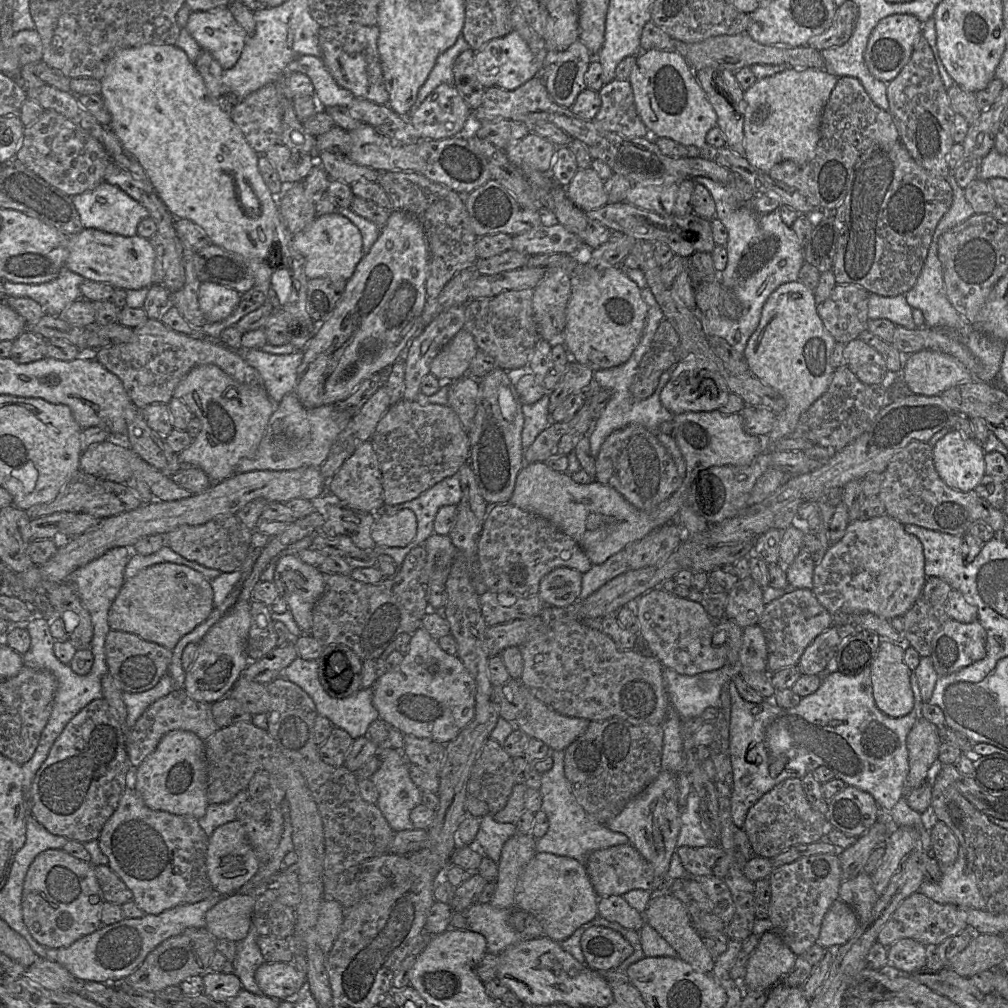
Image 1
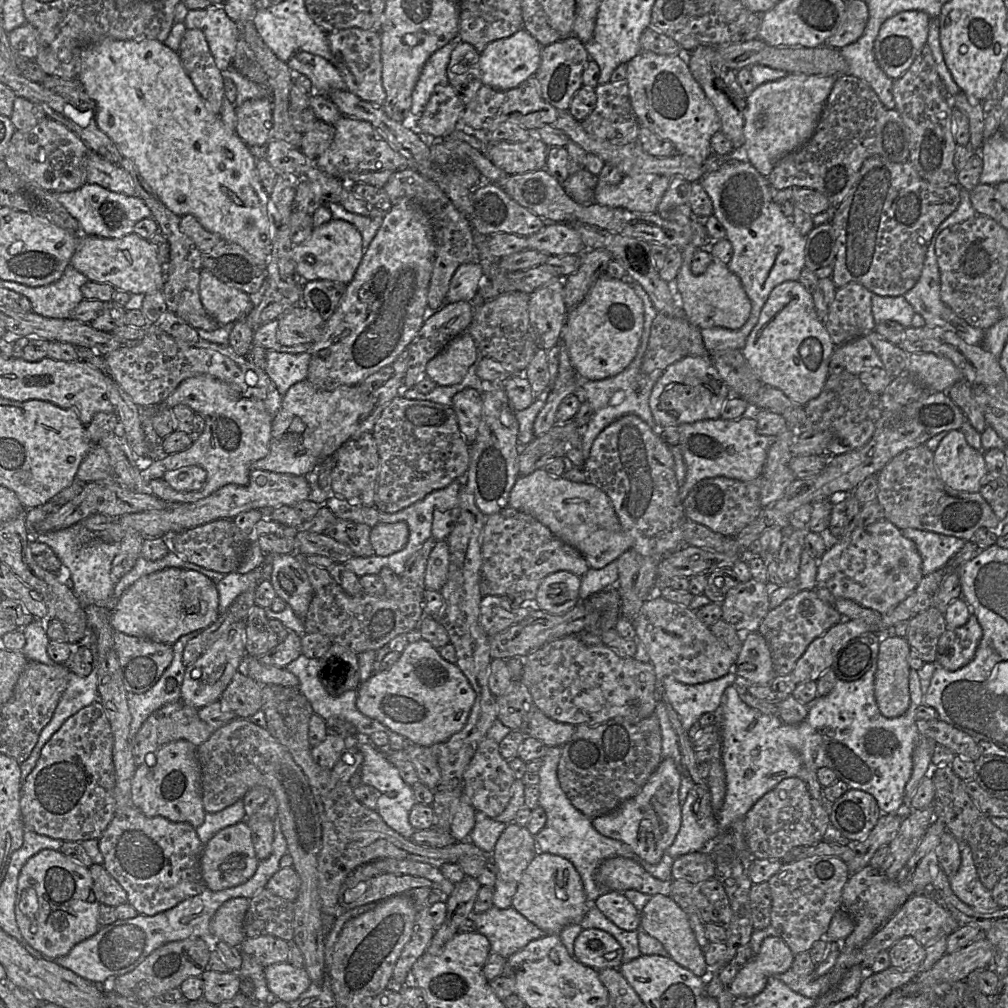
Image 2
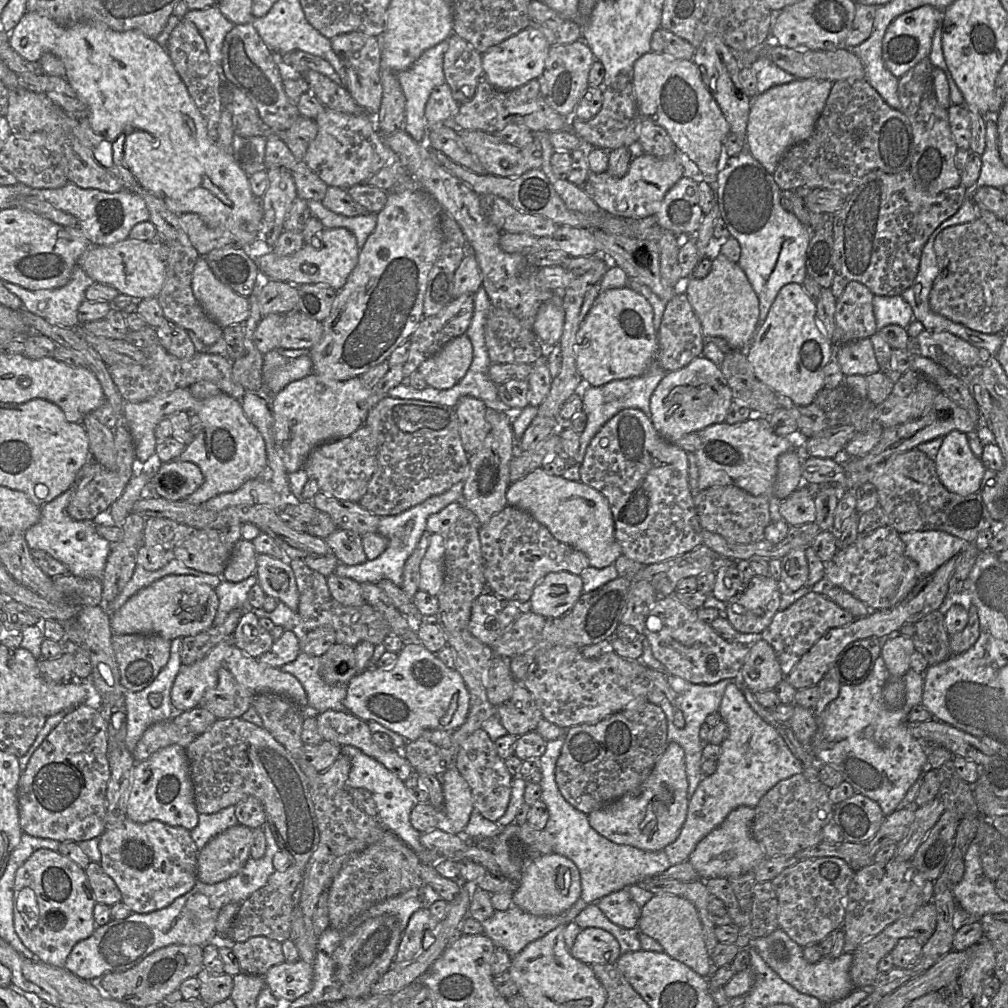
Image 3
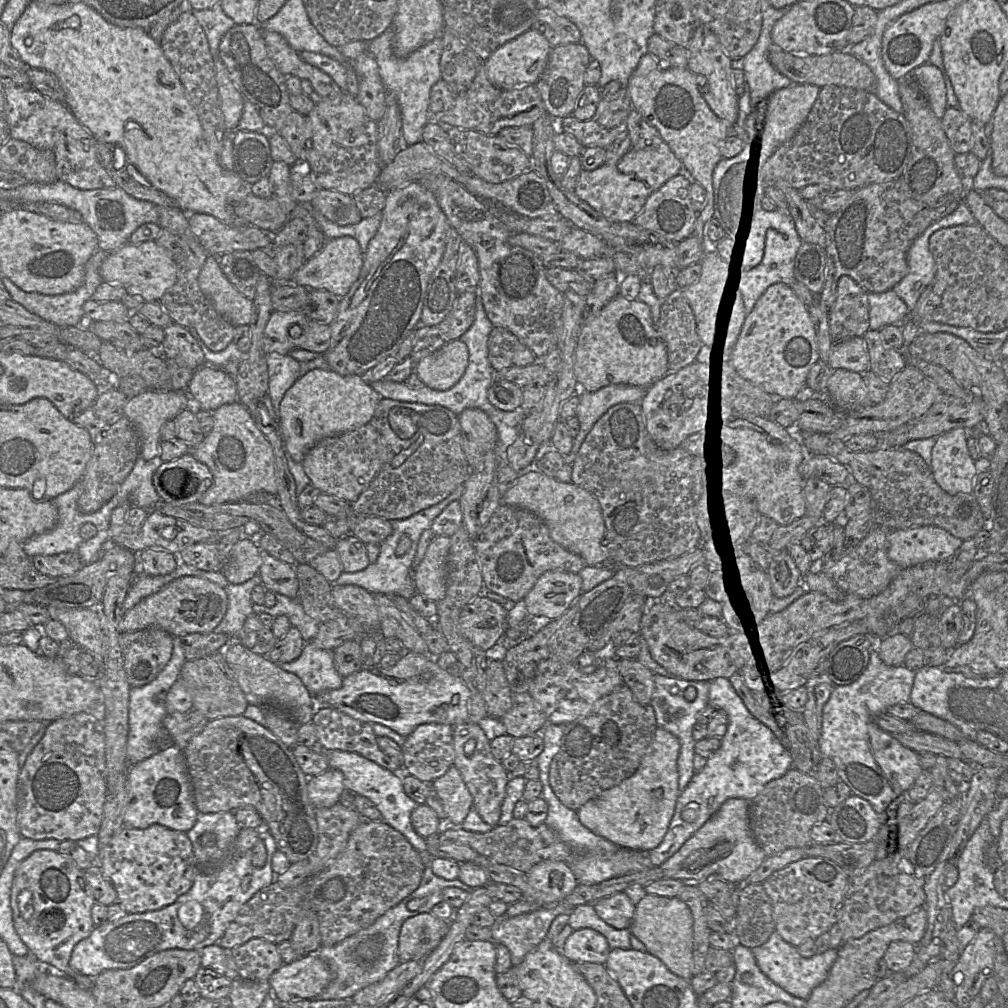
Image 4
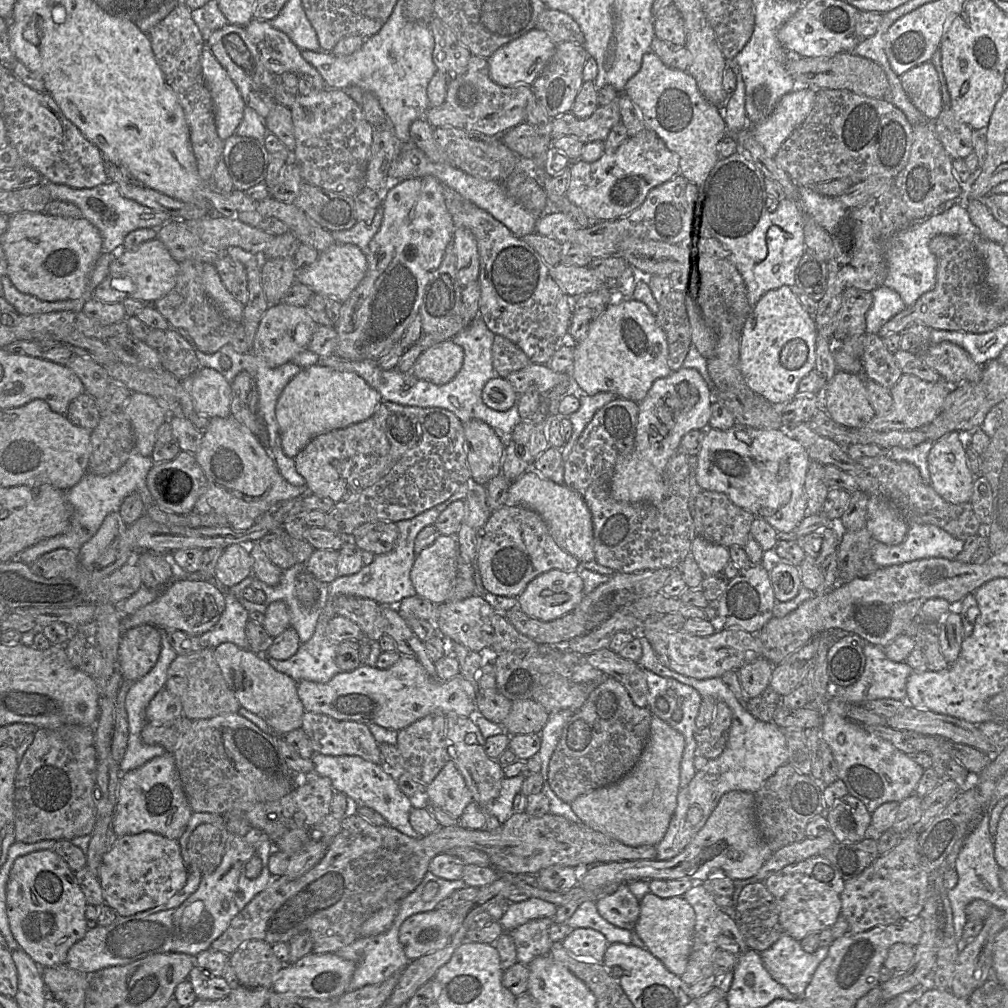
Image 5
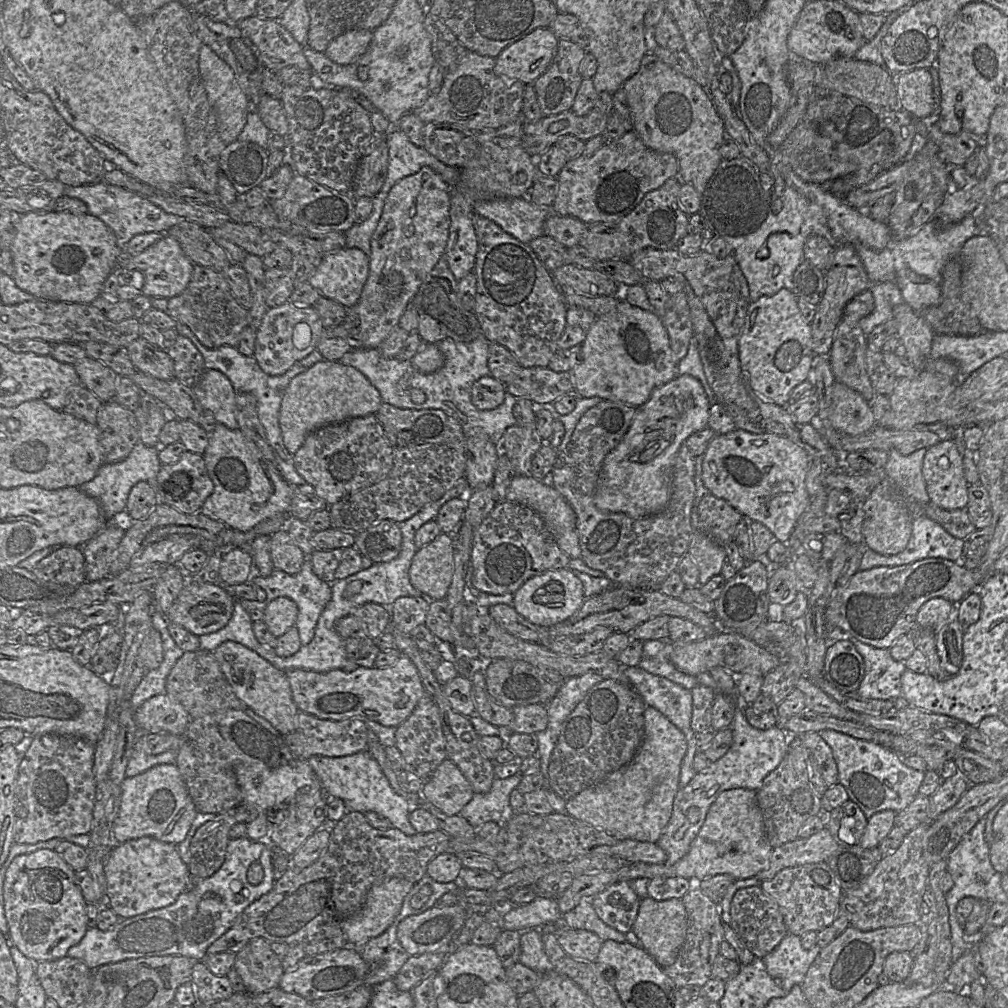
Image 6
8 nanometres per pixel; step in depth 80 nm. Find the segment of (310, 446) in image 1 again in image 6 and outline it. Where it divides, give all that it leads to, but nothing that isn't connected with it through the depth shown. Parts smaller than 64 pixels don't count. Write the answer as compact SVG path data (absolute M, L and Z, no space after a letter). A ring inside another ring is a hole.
M339 361L317 362L295 376L286 388L279 413L284 445L294 455L311 432L352 418L375 415L381 403L378 390L357 369Z

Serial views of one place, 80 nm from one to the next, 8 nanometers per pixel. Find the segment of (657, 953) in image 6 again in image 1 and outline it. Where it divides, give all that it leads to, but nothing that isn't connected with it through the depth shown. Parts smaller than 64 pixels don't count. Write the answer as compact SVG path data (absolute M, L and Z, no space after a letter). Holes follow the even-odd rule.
M651 892L652 897L644 912L645 922L653 927L677 952L680 959L690 964L696 971L712 973L715 960L704 945L695 929L686 907L669 892Z

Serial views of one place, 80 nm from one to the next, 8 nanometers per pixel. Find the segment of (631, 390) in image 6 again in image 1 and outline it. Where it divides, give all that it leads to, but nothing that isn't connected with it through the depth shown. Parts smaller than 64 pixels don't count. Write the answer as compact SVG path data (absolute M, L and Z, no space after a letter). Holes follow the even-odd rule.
M578 265L570 277L571 295L566 307L566 325L561 338L566 351L575 362L593 372L625 363L637 347L645 325L647 306L640 296L640 289L617 266L596 269Z

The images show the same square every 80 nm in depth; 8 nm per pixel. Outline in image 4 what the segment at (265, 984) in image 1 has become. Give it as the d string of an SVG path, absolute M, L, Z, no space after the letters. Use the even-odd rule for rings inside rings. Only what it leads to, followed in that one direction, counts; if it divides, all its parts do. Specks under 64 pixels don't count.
M314 954L284 964L268 979L271 992L281 1002L315 999L332 979L328 965Z

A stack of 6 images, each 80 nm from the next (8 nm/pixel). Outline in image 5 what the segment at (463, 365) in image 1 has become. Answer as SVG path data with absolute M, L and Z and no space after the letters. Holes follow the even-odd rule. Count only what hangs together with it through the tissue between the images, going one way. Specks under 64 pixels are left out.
M446 340L423 350L411 372L418 380L441 386L457 375L463 360L463 348L451 340Z

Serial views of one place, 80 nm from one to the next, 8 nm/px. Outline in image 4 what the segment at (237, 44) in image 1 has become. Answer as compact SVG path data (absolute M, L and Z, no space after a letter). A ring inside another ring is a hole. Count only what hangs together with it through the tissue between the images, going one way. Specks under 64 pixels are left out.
M219 3L208 9L191 10L190 13L204 32L211 60L219 62L217 54L219 38L225 30L235 25L235 23L224 14Z

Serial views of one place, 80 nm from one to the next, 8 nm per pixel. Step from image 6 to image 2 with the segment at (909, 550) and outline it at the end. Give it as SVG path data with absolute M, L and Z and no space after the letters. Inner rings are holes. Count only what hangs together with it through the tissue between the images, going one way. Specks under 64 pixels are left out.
M906 528L902 535L913 541L922 559L922 574L943 568L965 544L965 540L932 531Z

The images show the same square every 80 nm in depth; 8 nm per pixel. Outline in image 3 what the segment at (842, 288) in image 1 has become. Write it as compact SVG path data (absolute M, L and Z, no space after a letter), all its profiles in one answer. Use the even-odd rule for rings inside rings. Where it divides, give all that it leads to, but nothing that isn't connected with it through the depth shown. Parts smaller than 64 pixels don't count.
M849 282L836 300L835 328L831 338L834 347L870 338L878 330L873 312L874 294L862 283Z

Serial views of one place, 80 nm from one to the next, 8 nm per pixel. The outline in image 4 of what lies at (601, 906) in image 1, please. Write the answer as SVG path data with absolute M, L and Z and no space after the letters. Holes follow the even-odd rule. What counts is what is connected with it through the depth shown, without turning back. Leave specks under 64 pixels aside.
M624 891L602 898L593 906L597 915L610 926L616 929L631 927L636 906Z

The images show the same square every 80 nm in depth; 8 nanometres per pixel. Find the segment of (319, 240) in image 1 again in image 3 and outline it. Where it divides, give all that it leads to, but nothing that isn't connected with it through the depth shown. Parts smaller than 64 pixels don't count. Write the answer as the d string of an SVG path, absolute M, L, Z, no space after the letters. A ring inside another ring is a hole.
M324 228L320 248L314 248L311 244L304 244L299 251L292 255L278 256L270 252L256 257L255 262L262 280L287 282L295 286L325 284L339 291L356 267L359 252L356 237L349 230L345 228Z

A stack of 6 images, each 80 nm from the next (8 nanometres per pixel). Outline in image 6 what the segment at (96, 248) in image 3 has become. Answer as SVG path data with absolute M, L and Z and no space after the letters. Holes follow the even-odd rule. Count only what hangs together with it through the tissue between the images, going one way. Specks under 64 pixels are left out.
M164 234L162 238L153 243L135 256L122 256L119 267L128 271L140 271L143 275L141 294L149 298L166 298L180 295L188 286L195 263L183 252L179 242L172 236Z

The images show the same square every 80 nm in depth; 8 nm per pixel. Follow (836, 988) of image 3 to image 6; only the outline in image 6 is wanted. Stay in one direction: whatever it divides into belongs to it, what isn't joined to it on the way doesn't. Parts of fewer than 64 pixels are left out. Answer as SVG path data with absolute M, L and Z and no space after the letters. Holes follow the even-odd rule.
M787 934L762 960L767 973L789 992L794 985L803 984L821 949L817 943L810 949L804 949L800 936Z

